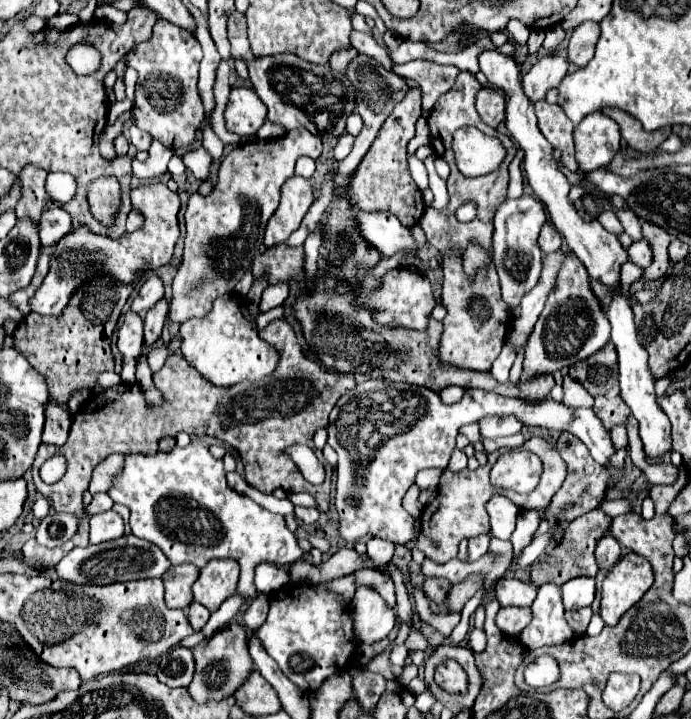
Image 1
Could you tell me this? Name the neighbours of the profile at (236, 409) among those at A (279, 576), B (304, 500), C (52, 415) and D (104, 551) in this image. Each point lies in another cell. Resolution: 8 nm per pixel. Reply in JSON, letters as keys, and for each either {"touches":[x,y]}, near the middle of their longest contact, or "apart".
{"A":"apart","B":{"touches":[309,493]},"C":{"touches":[66,439]},"D":{"touches":[70,551]}}

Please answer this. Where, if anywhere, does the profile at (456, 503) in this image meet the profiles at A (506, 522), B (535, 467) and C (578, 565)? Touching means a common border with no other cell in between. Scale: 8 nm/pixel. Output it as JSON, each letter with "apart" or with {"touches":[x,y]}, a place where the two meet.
{"A":{"touches":[486,508]},"B":{"touches":[490,471]},"C":"apart"}

